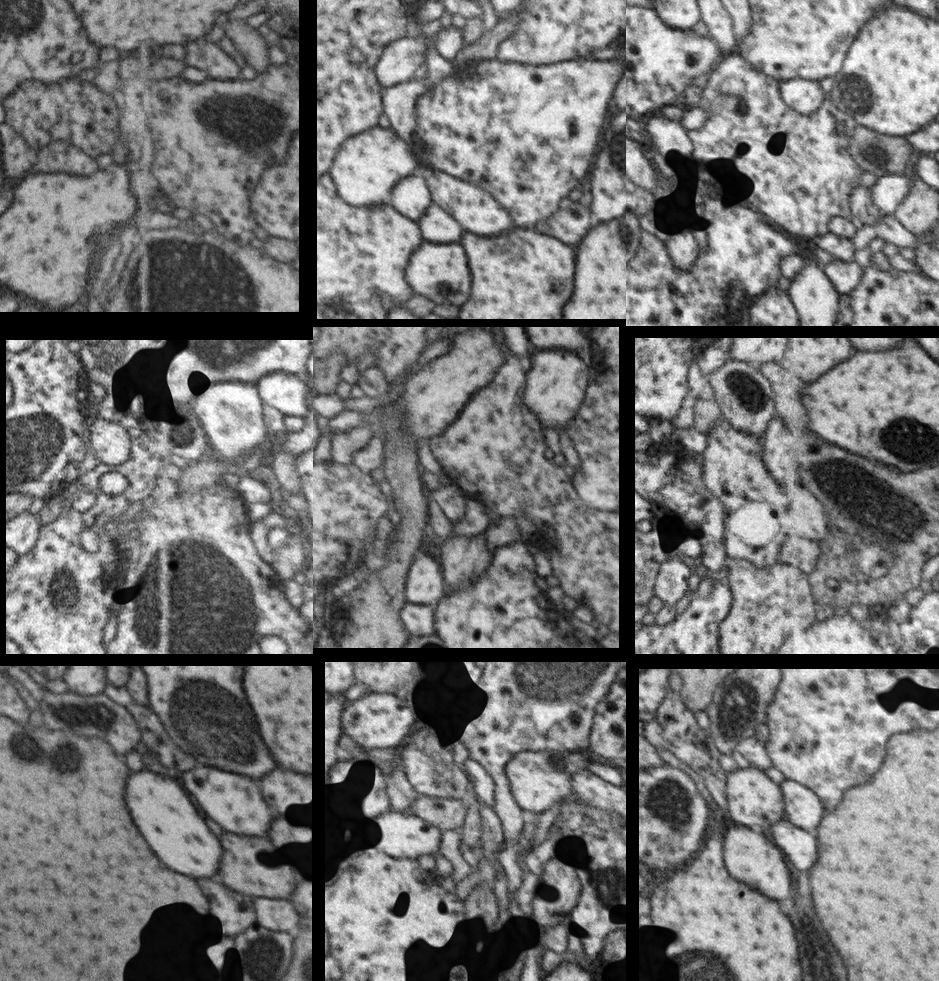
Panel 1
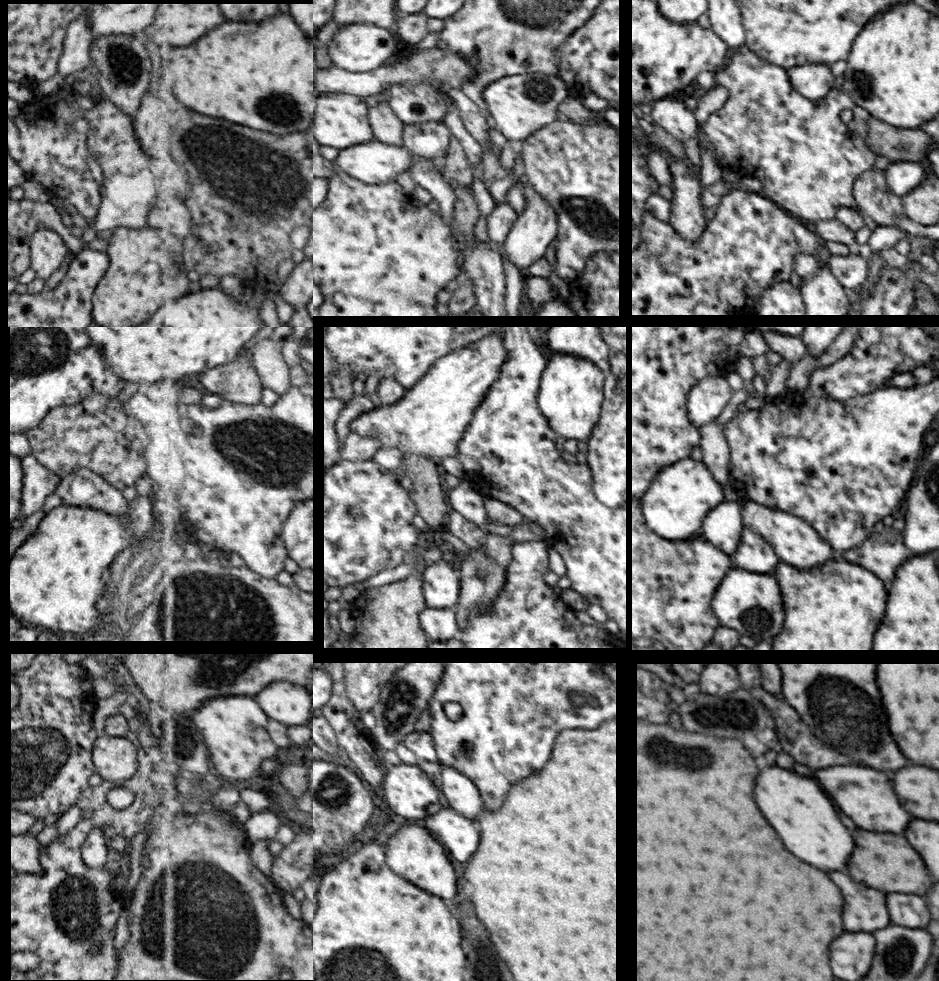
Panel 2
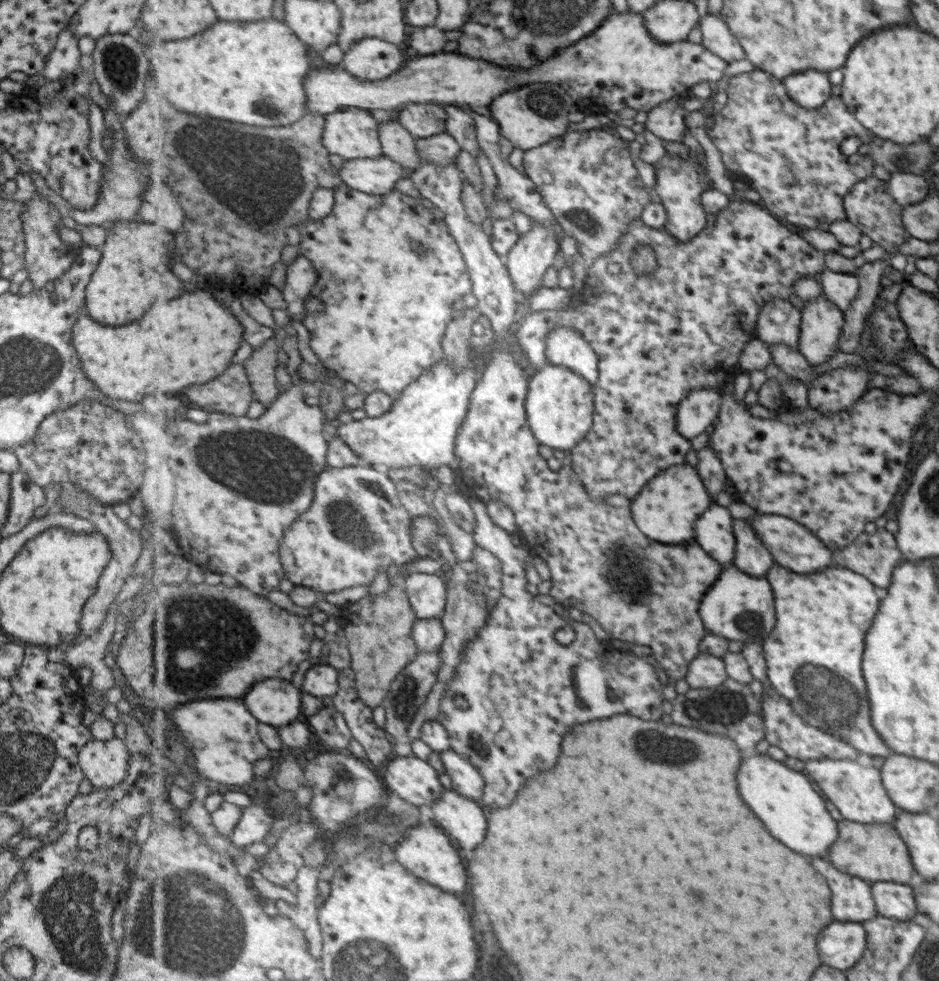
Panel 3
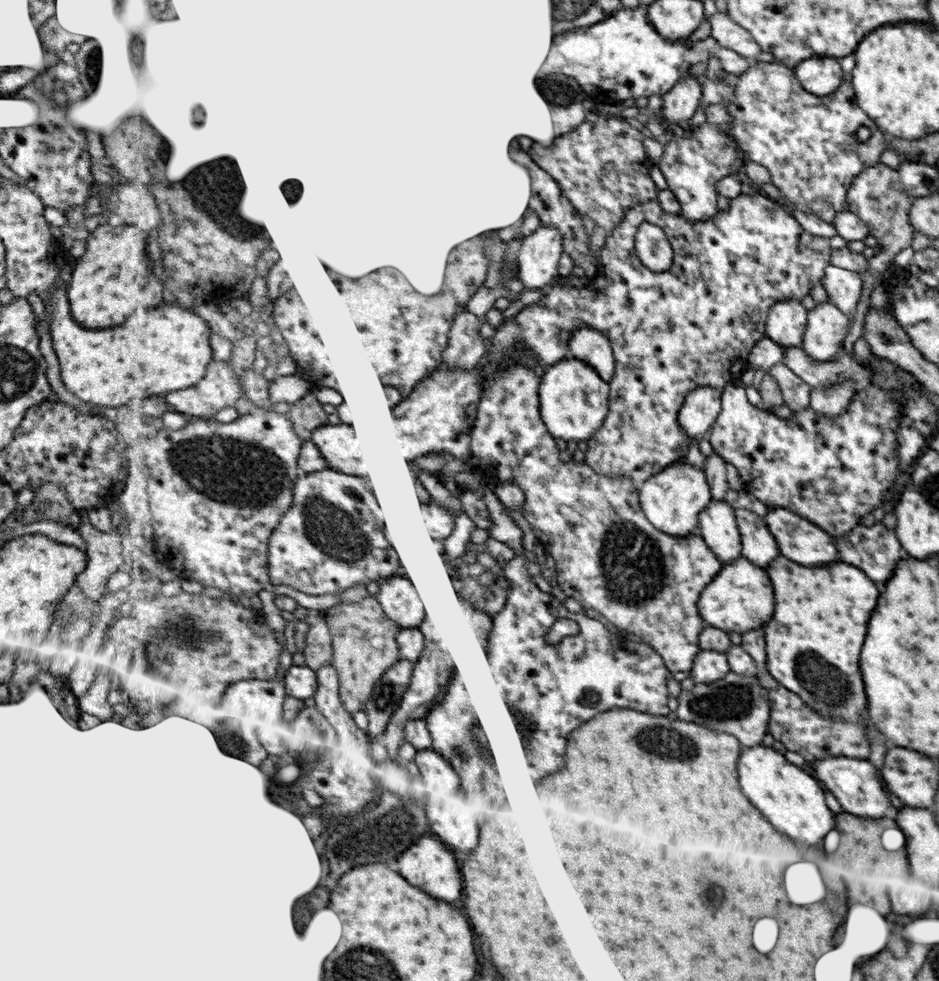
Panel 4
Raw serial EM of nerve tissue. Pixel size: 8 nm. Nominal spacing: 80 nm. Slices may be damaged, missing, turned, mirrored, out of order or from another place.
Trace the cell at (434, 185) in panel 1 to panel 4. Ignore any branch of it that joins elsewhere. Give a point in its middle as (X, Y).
(802, 541)

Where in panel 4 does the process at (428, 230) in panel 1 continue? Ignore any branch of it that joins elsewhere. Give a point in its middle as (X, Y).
(760, 547)

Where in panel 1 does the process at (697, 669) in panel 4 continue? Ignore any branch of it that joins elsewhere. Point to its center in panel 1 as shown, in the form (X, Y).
(87, 676)

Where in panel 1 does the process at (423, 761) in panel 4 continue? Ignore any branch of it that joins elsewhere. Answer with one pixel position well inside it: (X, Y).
(805, 809)

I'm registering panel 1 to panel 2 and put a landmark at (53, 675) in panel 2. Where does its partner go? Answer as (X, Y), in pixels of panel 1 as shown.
(48, 362)

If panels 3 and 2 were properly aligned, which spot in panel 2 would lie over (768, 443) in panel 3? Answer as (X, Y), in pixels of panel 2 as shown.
(774, 438)

